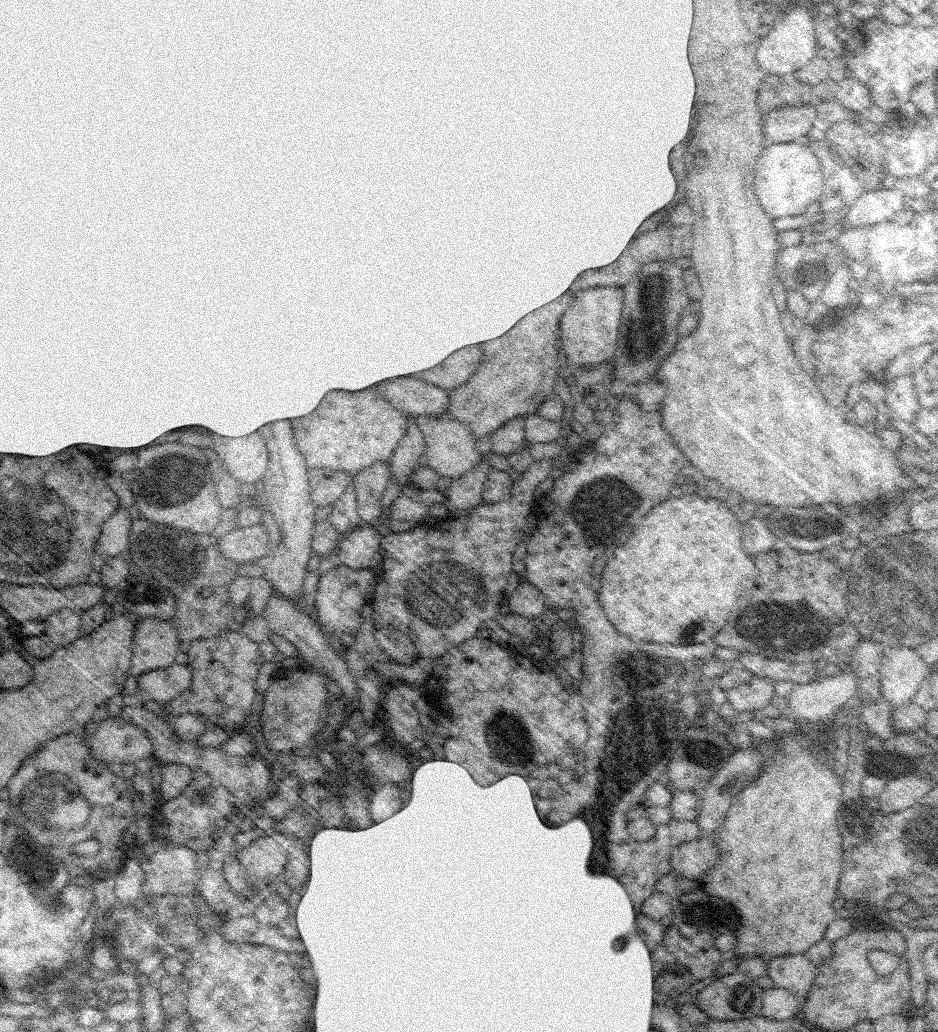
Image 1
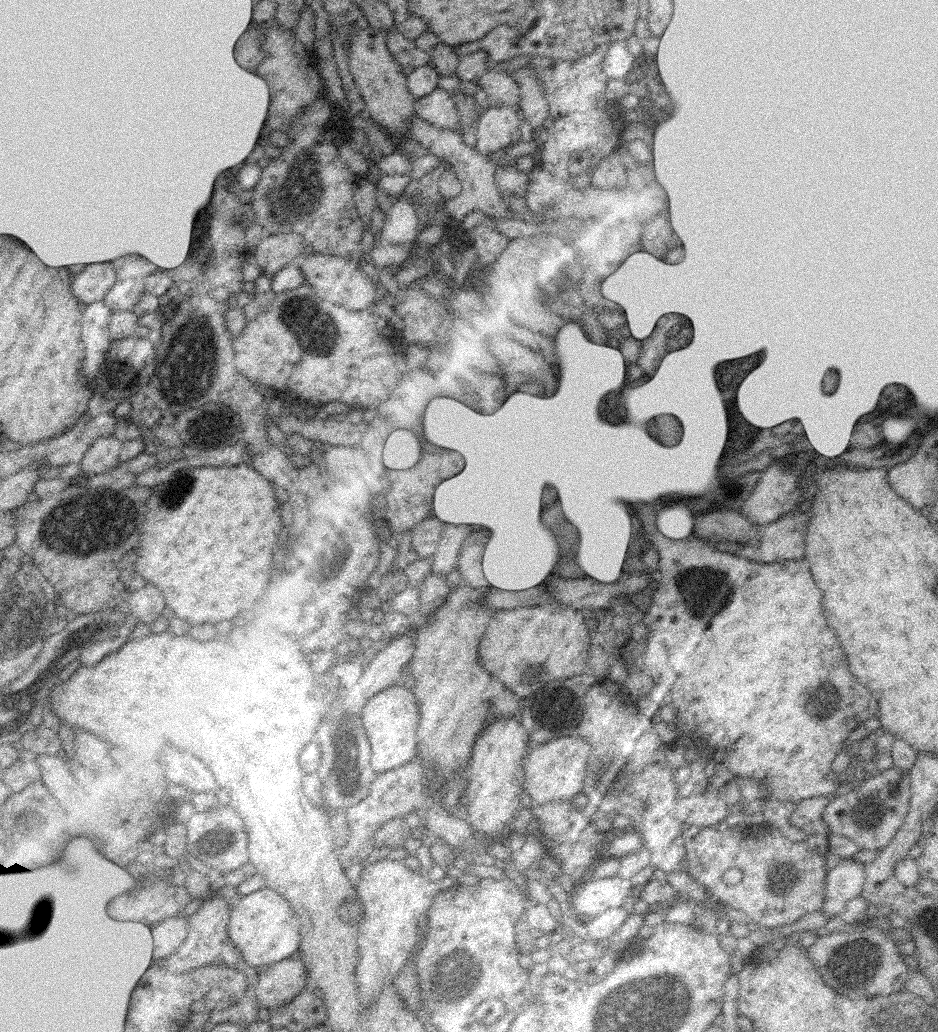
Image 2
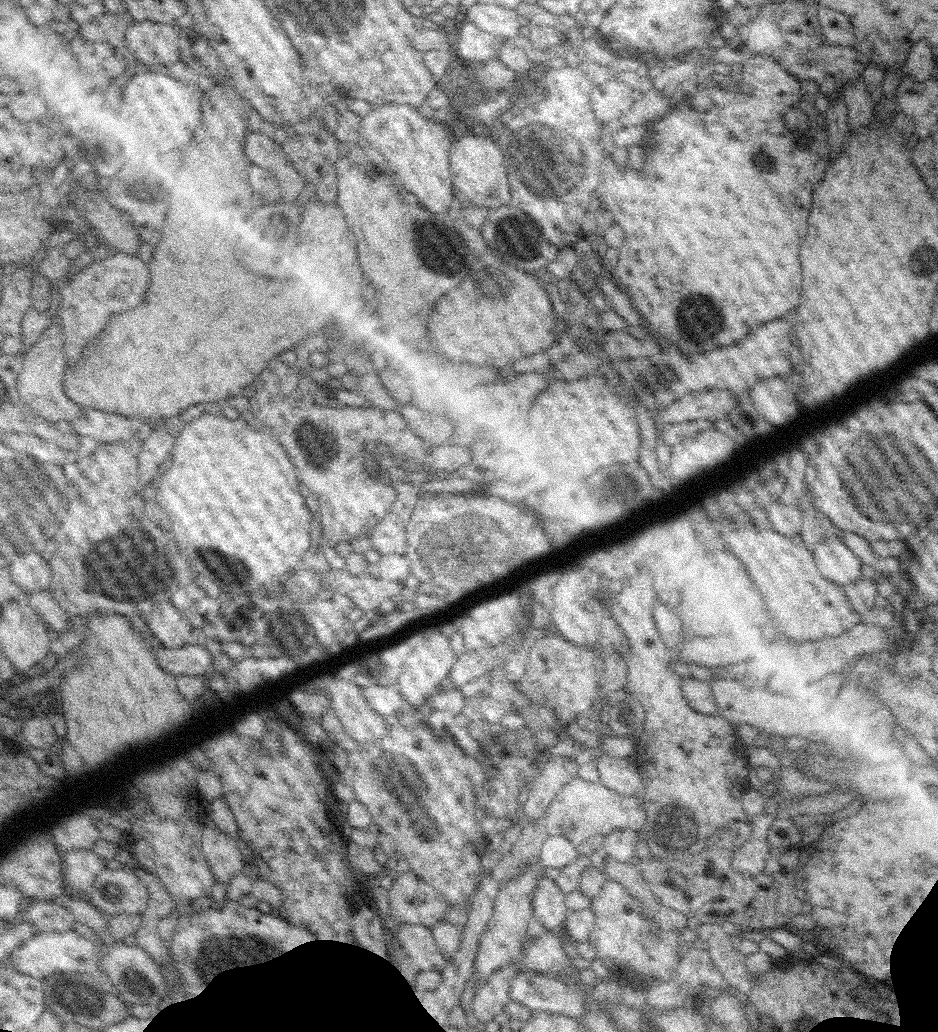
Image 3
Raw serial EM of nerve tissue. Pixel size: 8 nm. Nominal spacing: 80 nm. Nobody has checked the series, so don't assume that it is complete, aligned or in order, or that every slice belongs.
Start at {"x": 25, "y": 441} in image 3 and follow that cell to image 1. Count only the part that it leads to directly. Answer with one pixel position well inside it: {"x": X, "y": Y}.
{"x": 932, "y": 514}

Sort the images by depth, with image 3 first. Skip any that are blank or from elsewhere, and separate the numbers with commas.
3, 2, 1

